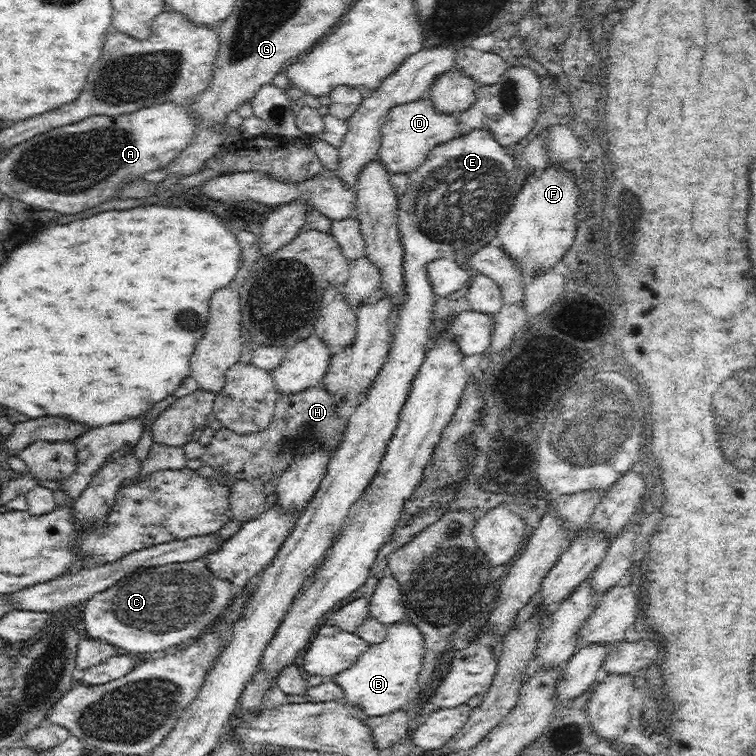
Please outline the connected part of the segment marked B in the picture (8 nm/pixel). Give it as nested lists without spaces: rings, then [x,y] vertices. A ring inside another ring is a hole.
[[[410,621],[390,624],[384,642],[370,644],[354,666],[332,679],[343,690],[345,702],[359,706],[369,717],[384,716],[408,704],[408,694],[415,689],[422,670],[424,653],[425,641],[418,627]]]

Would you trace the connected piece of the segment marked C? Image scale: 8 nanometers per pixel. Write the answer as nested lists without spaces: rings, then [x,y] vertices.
[[[206,560],[178,562],[165,566],[146,567],[126,575],[114,586],[89,598],[80,608],[80,615],[86,625],[88,636],[113,644],[118,650],[133,653],[166,652],[178,645],[186,645],[196,640],[206,626],[213,624],[223,616],[231,602],[233,584],[229,580],[218,578],[210,572]]]

